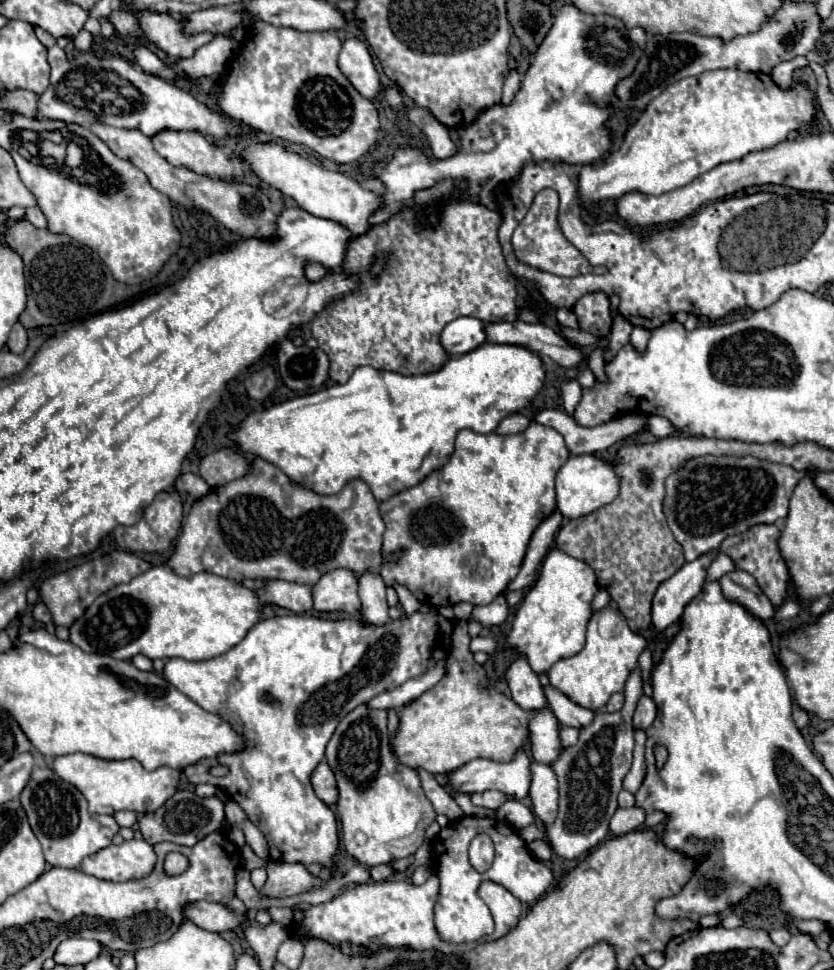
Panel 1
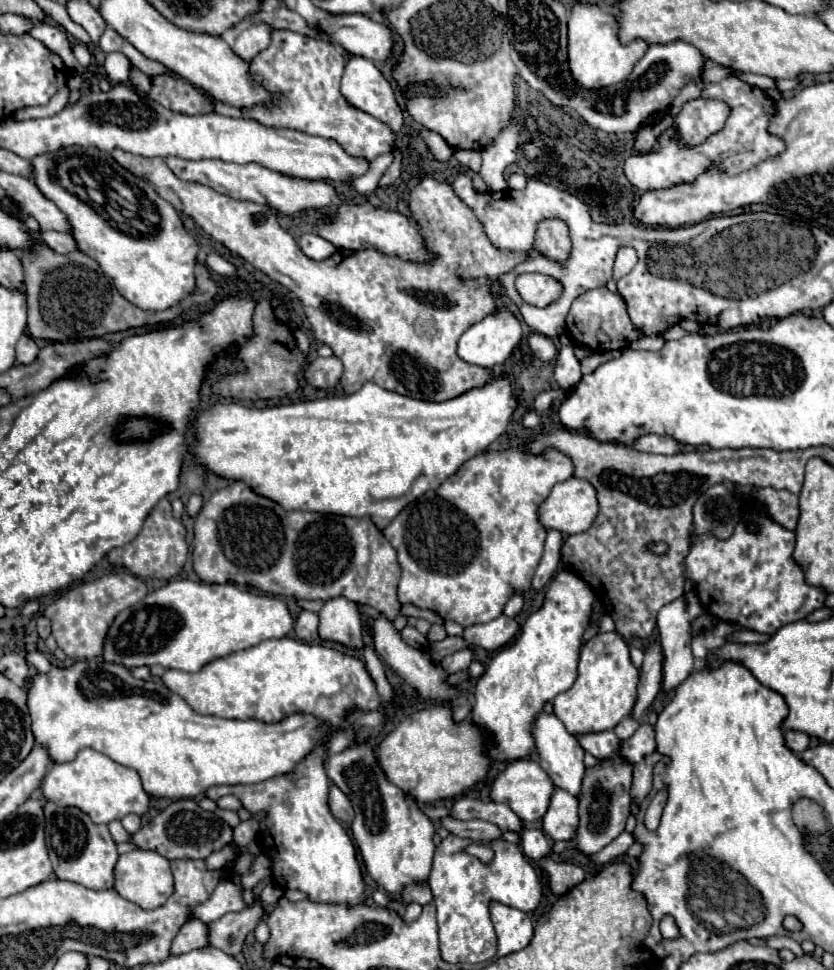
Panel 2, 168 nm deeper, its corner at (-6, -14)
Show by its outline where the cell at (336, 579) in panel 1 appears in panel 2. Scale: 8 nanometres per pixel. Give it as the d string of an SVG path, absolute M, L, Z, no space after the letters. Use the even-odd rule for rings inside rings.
M342 596L330 598L322 606L318 616L320 616L320 638L322 640L338 642L352 650L360 650L364 646L362 618L354 602Z

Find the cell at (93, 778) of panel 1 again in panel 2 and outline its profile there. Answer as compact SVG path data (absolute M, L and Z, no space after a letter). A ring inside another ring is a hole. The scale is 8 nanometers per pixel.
M80 750L72 762L54 764L42 780L42 796L58 806L72 806L86 812L92 822L108 824L126 814L146 814L150 796L144 792L136 770L126 768L94 750Z

